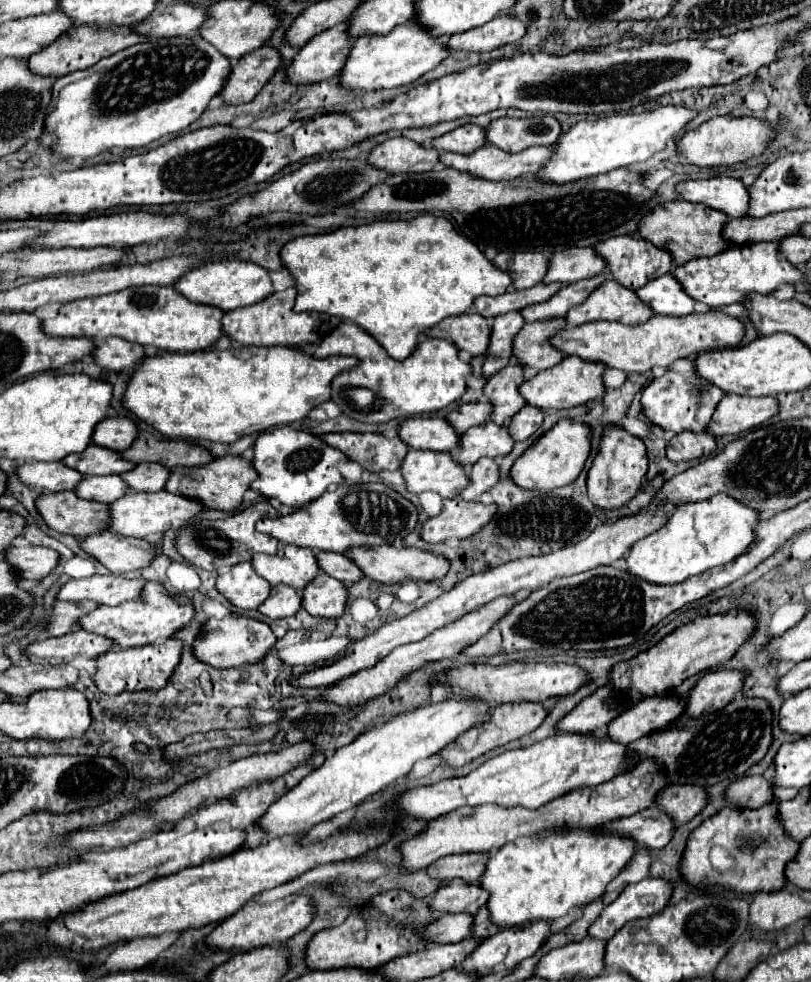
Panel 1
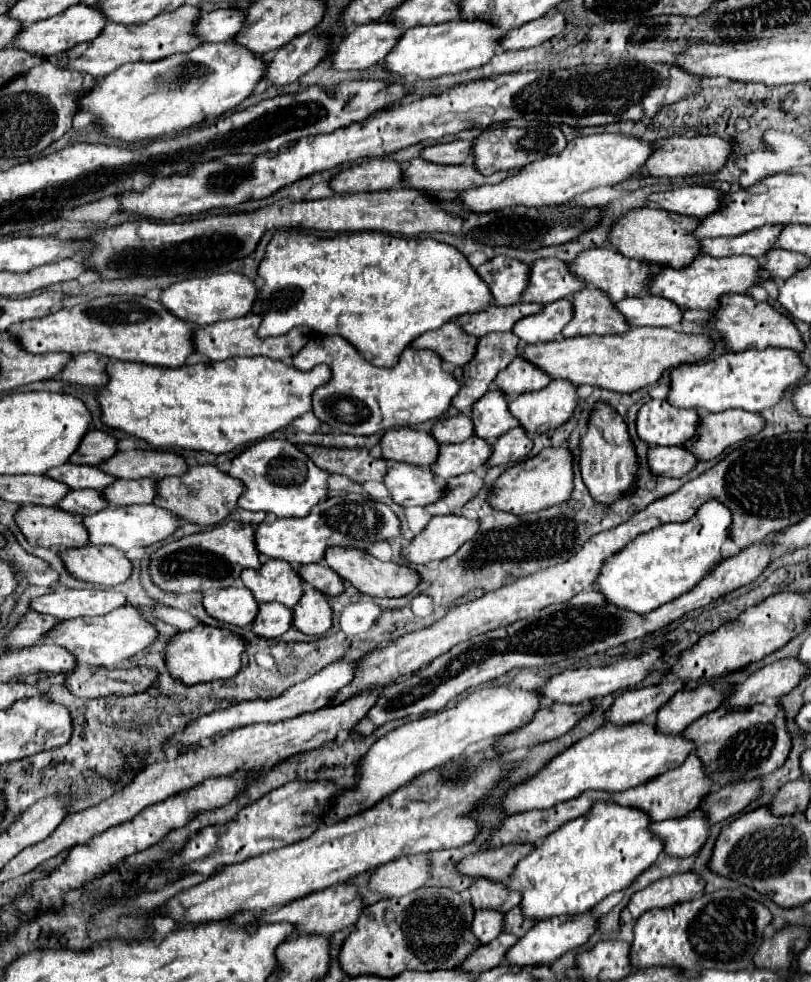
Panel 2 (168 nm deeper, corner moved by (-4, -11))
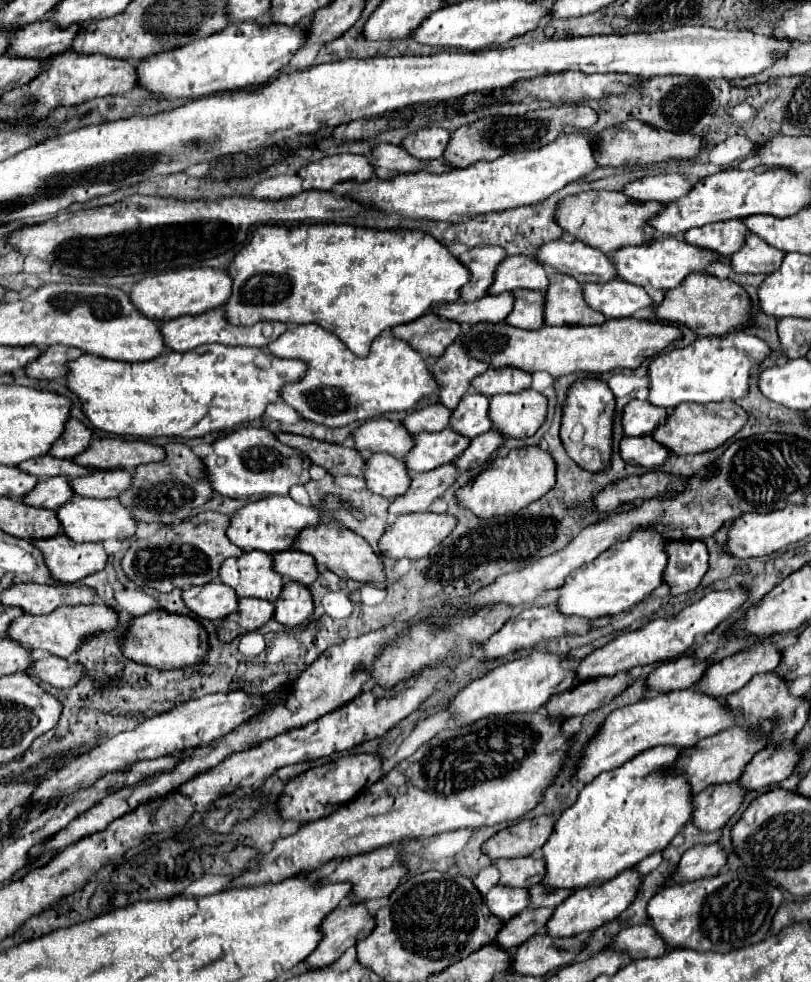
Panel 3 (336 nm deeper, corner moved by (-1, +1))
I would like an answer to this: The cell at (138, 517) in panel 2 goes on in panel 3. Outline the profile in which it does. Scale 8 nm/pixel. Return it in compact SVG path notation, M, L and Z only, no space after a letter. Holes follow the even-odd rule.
M76 496L74 502L62 504L56 510L56 516L60 520L62 532L72 538L74 542L104 542L108 538L116 540L128 540L136 532L136 522L132 520L132 514L120 506L118 498L112 500L96 500L96 498L80 498Z

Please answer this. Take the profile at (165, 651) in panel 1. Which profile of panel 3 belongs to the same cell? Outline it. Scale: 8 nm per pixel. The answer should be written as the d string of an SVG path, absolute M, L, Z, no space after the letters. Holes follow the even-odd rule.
M46 656L42 660L34 660L30 664L32 674L54 686L54 688L72 688L72 684L76 684L78 676L82 676L82 668L76 662L68 662L64 658L56 658L56 656Z

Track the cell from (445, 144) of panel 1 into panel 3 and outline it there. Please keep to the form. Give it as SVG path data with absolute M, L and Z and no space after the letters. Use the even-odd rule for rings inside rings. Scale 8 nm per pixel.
M420 128L418 132L414 134L408 134L404 140L402 140L402 148L416 156L418 160L438 160L442 158L444 154L444 148L450 140L450 132L440 132L444 128Z

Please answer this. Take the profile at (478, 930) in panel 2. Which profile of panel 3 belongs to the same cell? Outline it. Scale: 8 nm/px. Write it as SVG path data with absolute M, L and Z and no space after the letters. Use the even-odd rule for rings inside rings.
M504 884L494 886L486 894L486 904L494 916L500 920L510 920L512 916L520 914L522 910L528 908L528 890L526 888L510 888Z

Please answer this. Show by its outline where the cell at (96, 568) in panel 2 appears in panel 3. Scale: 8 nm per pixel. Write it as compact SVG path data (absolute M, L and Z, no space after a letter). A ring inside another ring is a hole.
M60 534L46 540L34 540L32 544L42 552L50 578L62 584L78 582L102 570L108 560L102 544L76 544Z

